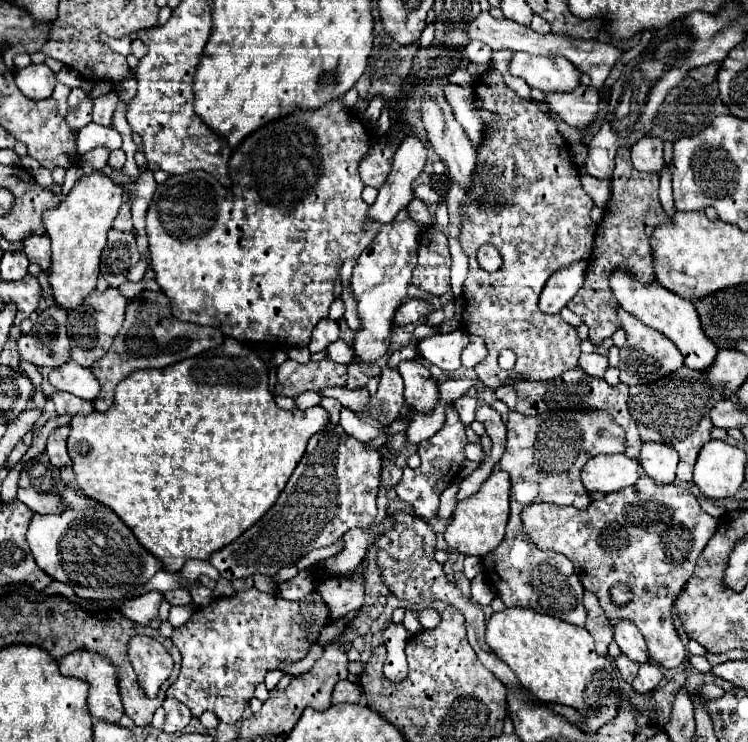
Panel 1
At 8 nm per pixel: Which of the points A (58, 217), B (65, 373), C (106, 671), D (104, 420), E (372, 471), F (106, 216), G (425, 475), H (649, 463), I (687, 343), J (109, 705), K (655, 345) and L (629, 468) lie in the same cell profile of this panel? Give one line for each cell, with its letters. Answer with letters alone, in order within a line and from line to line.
A F
B
C J
D
E
G
H
I
K
L

